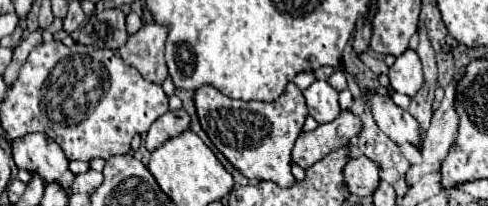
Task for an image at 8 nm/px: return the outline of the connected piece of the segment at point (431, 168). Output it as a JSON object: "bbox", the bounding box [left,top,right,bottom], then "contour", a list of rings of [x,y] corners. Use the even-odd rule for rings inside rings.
{"bbox":[407,78,457,186],"contour":[[[457,78],[449,82],[445,88],[445,96],[441,106],[435,110],[429,130],[425,132],[421,156],[423,162],[419,166],[411,166],[407,172],[407,184],[413,186],[423,174],[435,172],[441,168],[445,154],[449,154],[455,138],[457,138],[457,110],[453,106],[457,102]]]}

